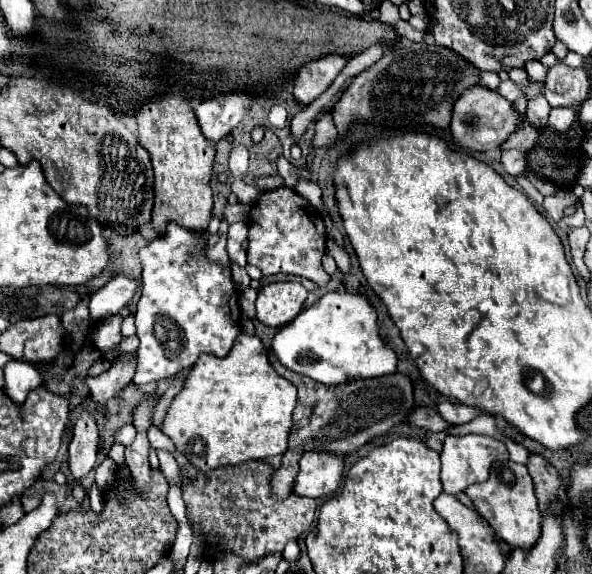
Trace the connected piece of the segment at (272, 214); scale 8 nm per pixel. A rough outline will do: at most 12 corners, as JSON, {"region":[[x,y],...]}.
{"region":[[293,189],[265,191],[247,261],[325,287],[321,213]]}

